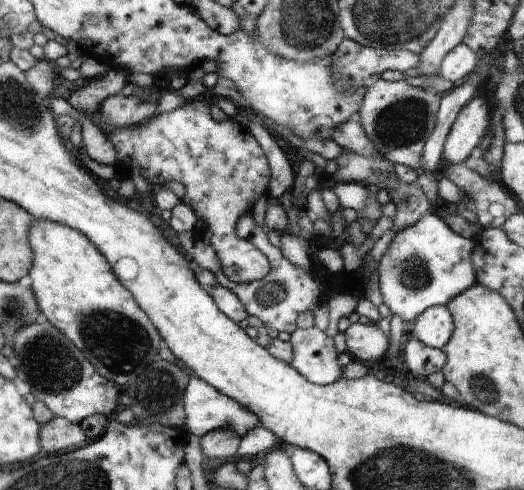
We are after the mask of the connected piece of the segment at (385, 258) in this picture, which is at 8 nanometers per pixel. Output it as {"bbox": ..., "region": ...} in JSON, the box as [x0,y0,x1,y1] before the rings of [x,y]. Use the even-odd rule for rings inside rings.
{"bbox":[376,212,475,323],"region":[[[428,212],[413,226],[397,232],[395,239],[387,248],[387,252],[376,263],[377,270],[379,270],[379,287],[383,295],[383,304],[393,314],[399,316],[403,323],[415,322],[417,316],[427,308],[446,306],[457,294],[461,294],[467,288],[475,285],[475,270],[471,264],[473,248],[475,248],[475,238],[464,238],[453,233],[453,230],[443,222],[440,214]]]}

